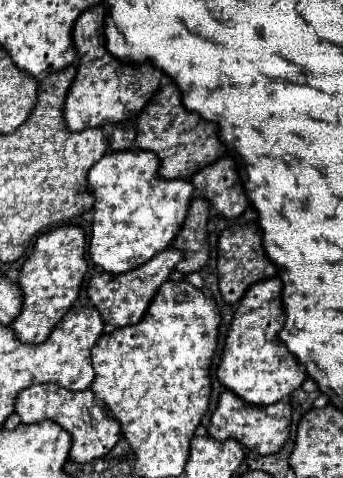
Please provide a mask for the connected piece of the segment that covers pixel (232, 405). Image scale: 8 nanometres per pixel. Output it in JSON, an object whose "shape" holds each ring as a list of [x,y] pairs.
{"shape":[[[225,390],[219,398],[217,410],[211,416],[209,436],[217,440],[237,438],[247,450],[265,456],[265,454],[277,454],[285,446],[285,442],[289,440],[289,430],[291,430],[291,404],[287,400],[275,402],[267,408],[255,408],[253,404],[243,404],[239,396]]]}

